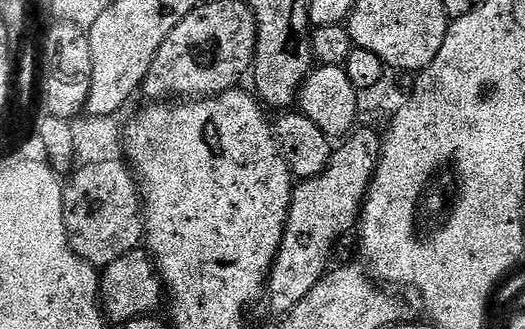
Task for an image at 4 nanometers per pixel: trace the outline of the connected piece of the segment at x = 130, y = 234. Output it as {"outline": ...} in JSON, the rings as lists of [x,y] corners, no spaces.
{"outline":[[[124,161],[80,165],[69,179],[64,187],[64,218],[69,243],[81,259],[104,268],[140,247],[144,239],[143,199],[138,181]]]}

